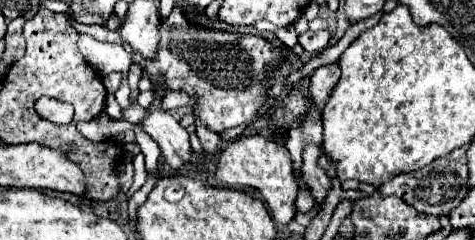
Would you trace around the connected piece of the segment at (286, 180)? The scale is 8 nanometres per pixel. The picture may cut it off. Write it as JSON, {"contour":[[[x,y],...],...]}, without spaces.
{"contour":[[[251,134],[251,136],[241,136],[235,142],[231,142],[219,156],[217,156],[217,172],[215,178],[229,186],[229,188],[241,188],[241,186],[251,186],[257,188],[261,198],[265,200],[273,220],[277,224],[289,224],[295,214],[295,198],[299,192],[299,186],[293,178],[293,170],[291,170],[291,158],[289,152],[283,144],[273,142],[269,138]]]}

